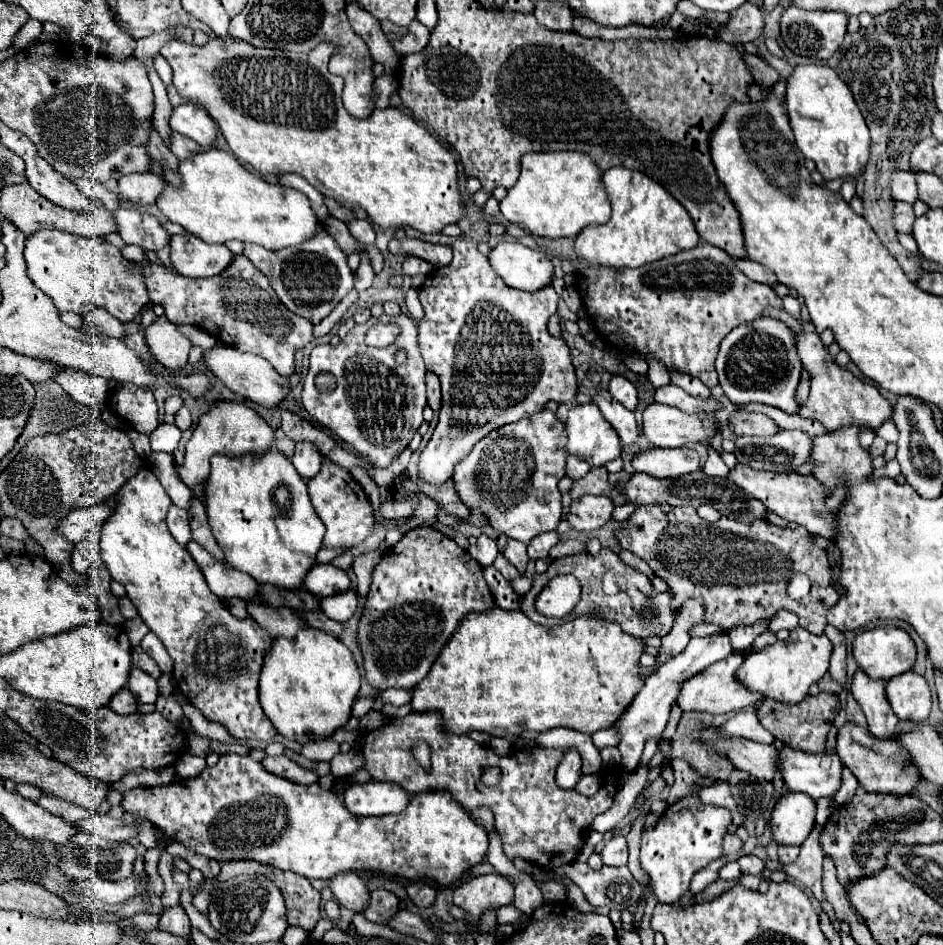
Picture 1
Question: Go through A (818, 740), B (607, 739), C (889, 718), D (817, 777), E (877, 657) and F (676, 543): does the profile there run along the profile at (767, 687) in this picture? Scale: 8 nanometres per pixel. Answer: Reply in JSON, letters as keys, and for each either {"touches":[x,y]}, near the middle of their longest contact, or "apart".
{"A":{"touches":[783,703]},"B":"apart","C":"apart","D":"apart","E":"apart","F":{"touches":[811,631]}}

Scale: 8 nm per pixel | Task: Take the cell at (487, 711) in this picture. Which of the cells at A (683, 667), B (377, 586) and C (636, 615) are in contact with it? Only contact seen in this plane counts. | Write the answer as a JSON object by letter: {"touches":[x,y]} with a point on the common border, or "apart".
{"A":{"touches":[629,703]},"B":{"touches":[448,640]},"C":{"touches":[553,625]}}

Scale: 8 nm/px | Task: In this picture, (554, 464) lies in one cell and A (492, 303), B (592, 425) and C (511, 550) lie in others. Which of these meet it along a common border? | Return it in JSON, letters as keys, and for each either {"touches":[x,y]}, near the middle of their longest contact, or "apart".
{"A":{"touches":[488,434]},"B":{"touches":[565,438]},"C":{"touches":[515,539]}}

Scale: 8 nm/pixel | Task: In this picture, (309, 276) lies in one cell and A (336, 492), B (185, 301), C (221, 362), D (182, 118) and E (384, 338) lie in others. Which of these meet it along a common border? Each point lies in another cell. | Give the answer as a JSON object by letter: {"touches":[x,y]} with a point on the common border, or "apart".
{"A":"apart","B":{"touches":[275,291]},"C":"apart","D":"apart","E":"apart"}

